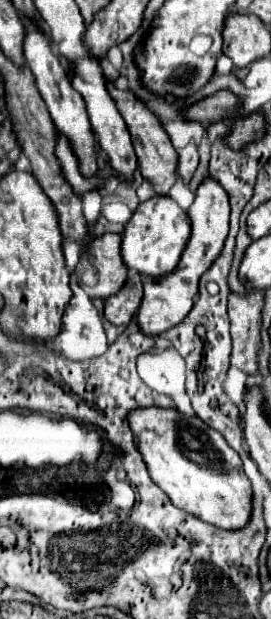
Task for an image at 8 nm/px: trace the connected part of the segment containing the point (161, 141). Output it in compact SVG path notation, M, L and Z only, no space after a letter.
M108 84L108 88L110 88L110 96L114 98L114 102L116 102L122 118L126 120L130 134L132 134L132 144L134 144L140 172L142 172L144 180L148 180L154 186L154 192L158 196L168 196L168 190L176 182L176 168L178 168L178 154L176 154L168 134L164 132L160 120L132 92L118 90L114 84Z

